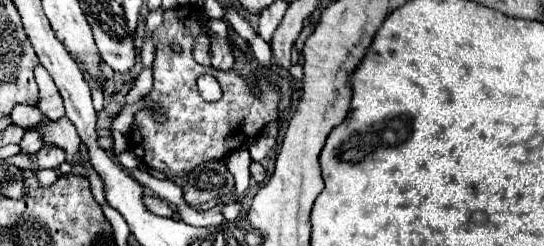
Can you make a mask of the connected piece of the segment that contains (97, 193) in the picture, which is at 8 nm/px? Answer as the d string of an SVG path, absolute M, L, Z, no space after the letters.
M87 169L87 179L91 183L91 189L93 189L93 197L98 202L98 204L103 207L107 205L107 199L104 193L104 184L101 181L101 177L93 171L93 169Z

